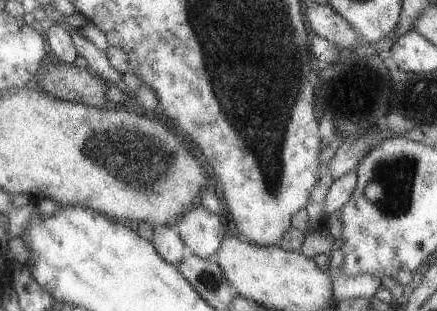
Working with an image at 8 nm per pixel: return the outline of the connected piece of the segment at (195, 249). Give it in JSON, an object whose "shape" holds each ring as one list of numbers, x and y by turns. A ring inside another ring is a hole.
{"shape":[[199,204,174,225,185,241,188,255,211,259,219,254,228,232,220,219]]}

